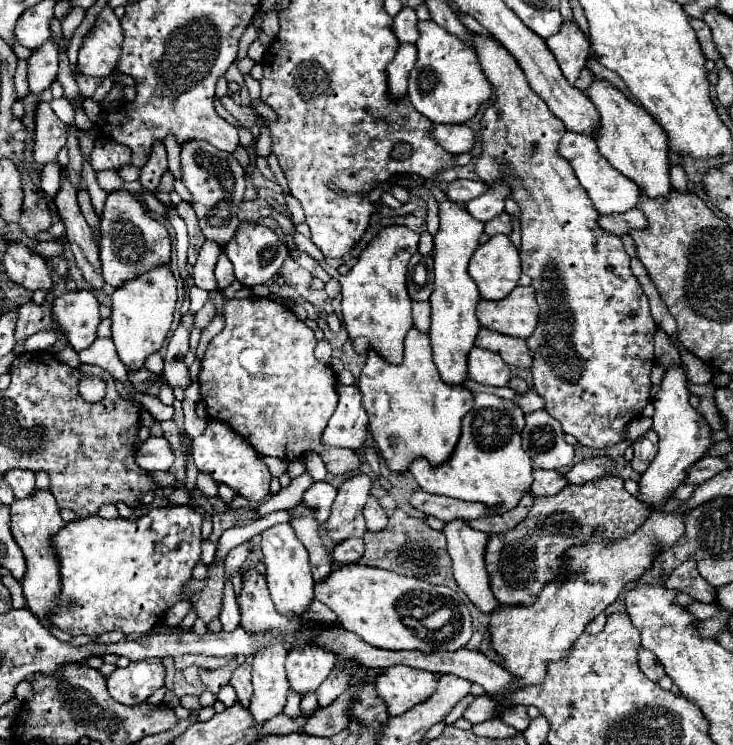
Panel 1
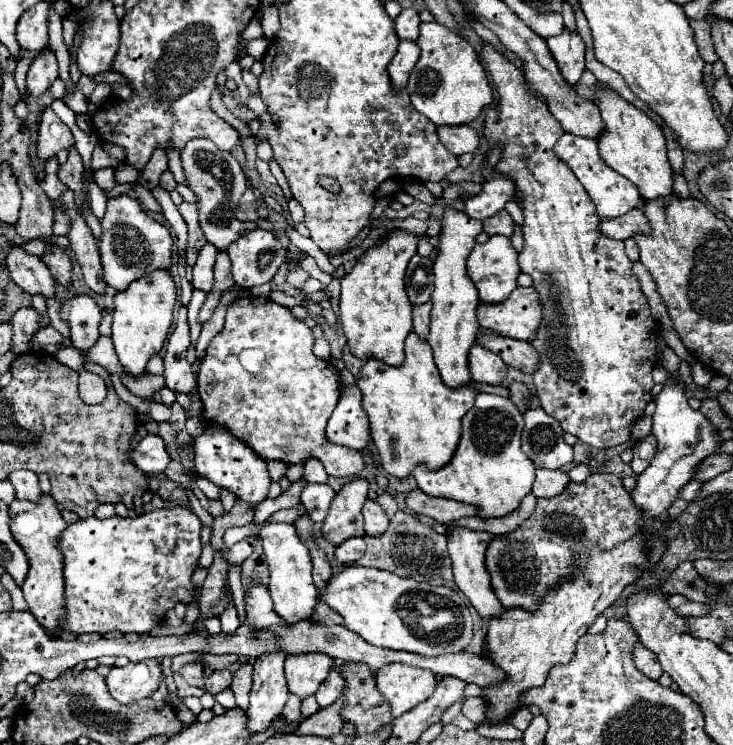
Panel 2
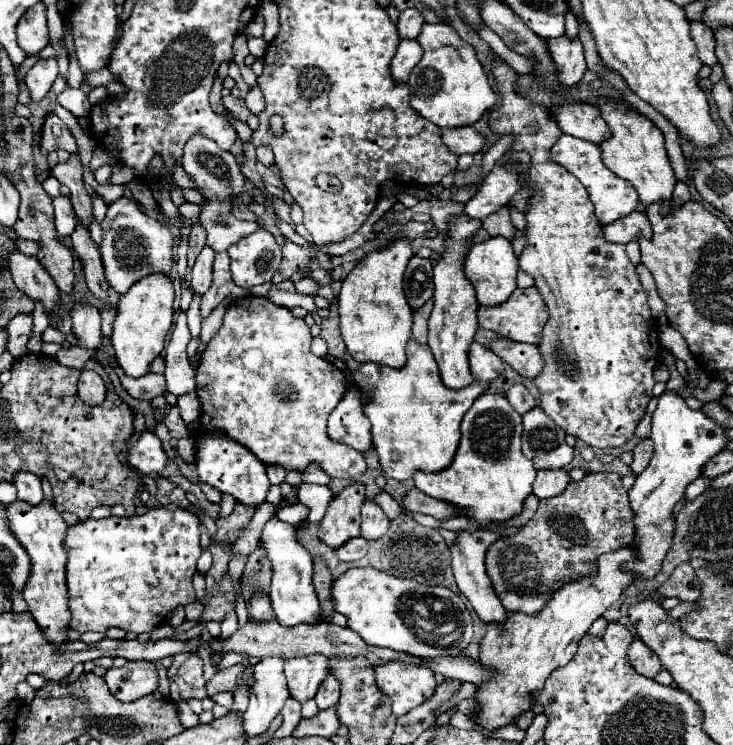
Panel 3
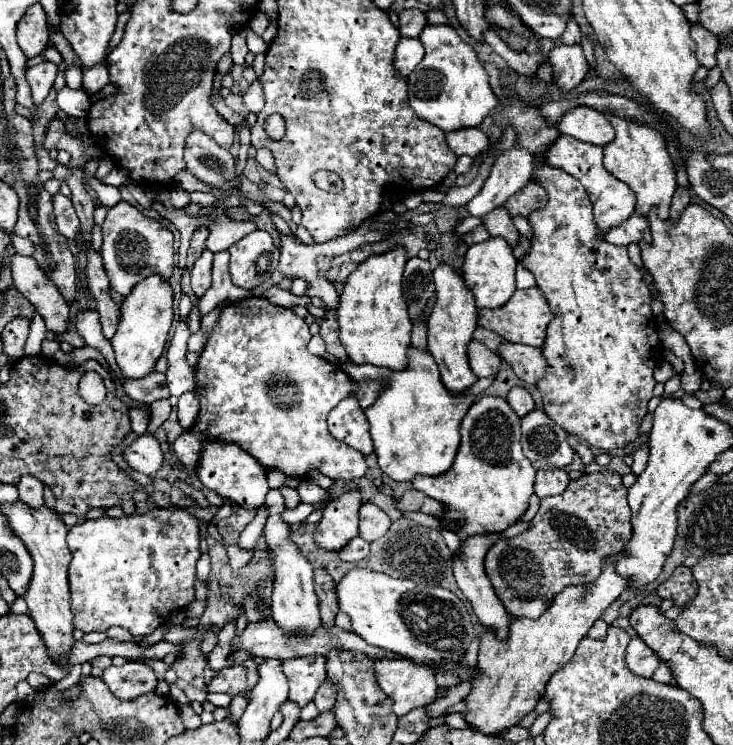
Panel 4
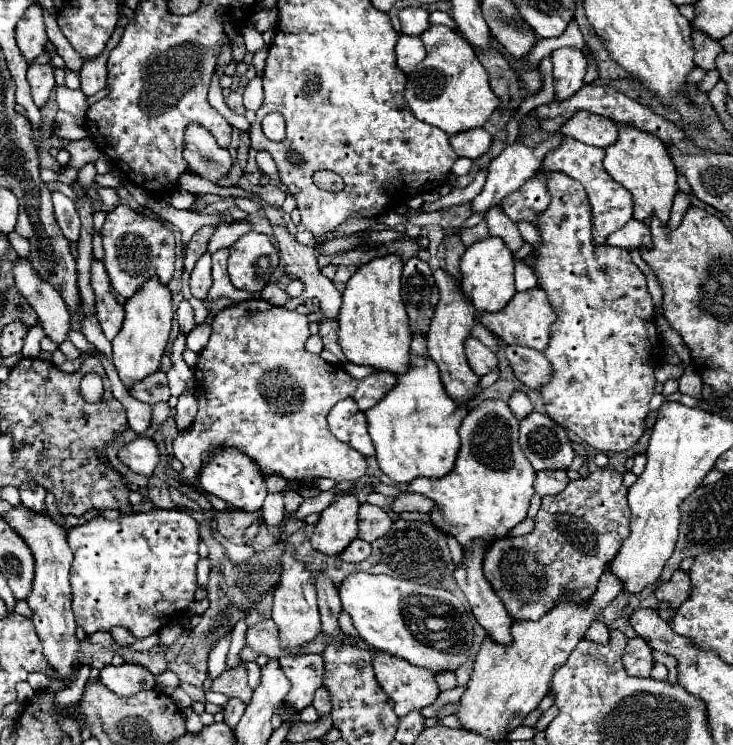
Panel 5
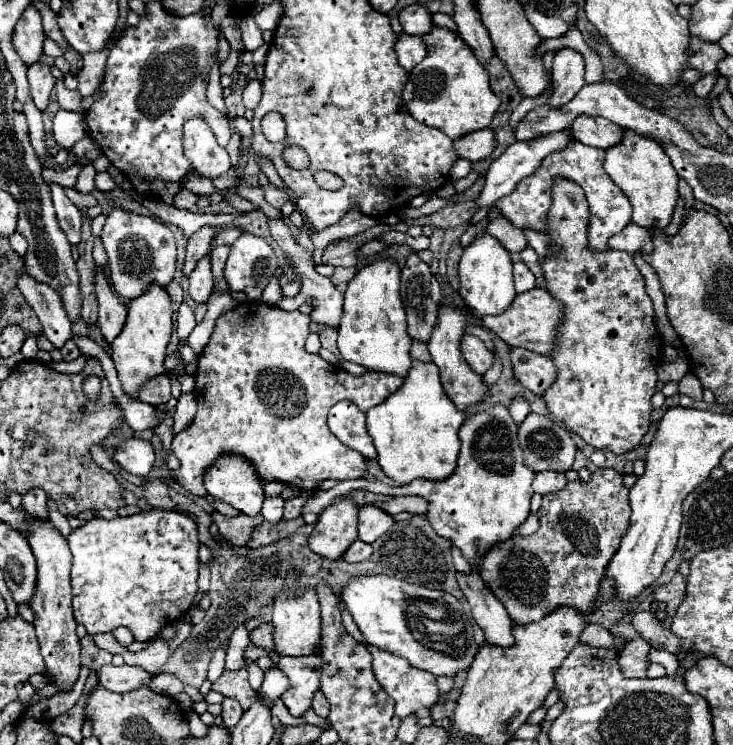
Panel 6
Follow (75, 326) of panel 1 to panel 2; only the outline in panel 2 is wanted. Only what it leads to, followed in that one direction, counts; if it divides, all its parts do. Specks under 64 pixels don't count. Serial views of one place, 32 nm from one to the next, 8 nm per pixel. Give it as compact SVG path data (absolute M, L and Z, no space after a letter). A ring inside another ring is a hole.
M74 294L60 300L60 320L70 326L70 342L76 350L88 350L98 340L100 308L90 294Z

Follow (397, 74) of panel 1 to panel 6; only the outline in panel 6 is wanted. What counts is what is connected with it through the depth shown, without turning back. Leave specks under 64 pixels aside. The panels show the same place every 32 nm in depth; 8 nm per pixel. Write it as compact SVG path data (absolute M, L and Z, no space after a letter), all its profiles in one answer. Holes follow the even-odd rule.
M404 32L398 36L394 50L396 50L396 56L398 56L398 64L406 72L410 72L426 56L426 46L424 46L422 38L420 36L408 36Z

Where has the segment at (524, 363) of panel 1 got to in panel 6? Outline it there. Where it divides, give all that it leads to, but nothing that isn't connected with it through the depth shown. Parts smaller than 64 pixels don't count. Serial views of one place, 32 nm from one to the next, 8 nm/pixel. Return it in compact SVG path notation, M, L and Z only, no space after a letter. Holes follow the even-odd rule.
M510 348L508 356L514 366L514 376L536 394L542 394L556 378L554 364L544 354L524 348Z

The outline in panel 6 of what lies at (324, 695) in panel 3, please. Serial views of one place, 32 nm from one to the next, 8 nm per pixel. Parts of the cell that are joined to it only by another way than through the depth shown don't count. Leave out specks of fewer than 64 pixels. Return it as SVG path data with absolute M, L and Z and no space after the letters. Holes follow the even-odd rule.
M320 690L314 694L312 708L314 708L314 712L316 712L318 716L322 716L322 718L326 718L326 716L328 716L328 712L330 712L330 704L328 704L326 696L324 696Z

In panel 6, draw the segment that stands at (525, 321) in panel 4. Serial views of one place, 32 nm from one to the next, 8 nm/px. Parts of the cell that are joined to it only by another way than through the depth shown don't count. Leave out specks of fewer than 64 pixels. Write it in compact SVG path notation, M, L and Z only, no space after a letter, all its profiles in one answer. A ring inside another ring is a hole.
M532 288L528 292L516 294L510 308L506 308L502 314L484 316L482 324L498 338L502 338L508 346L520 346L534 350L538 354L548 354L552 350L556 324L560 320L562 320L562 306L556 304L556 300L552 300L544 288Z

